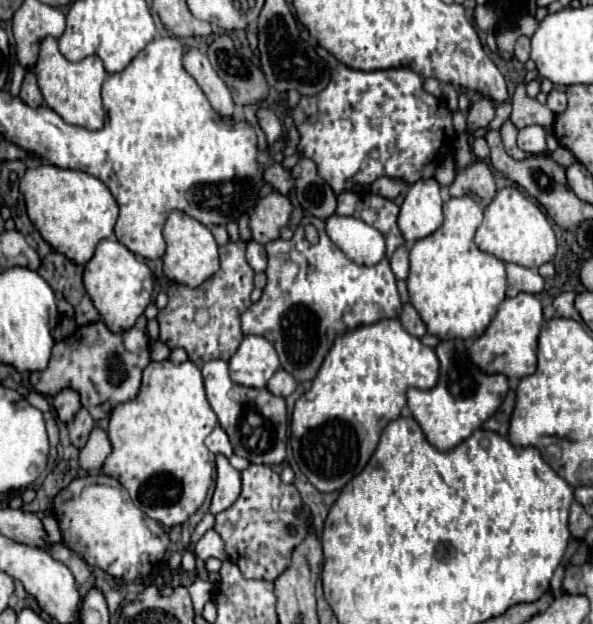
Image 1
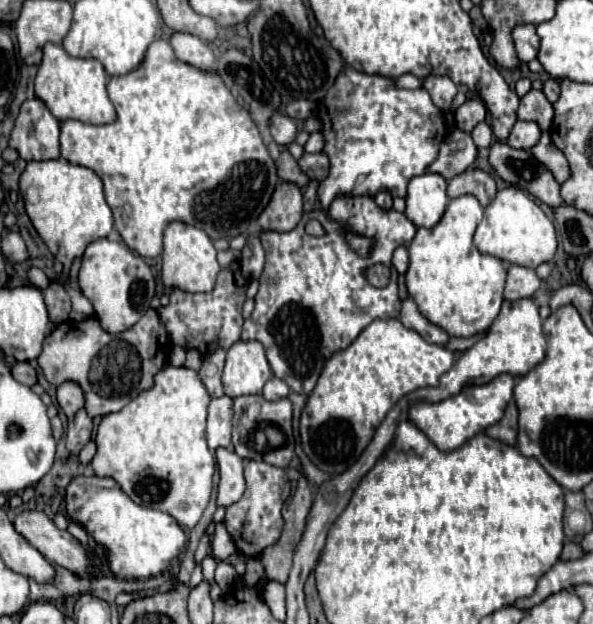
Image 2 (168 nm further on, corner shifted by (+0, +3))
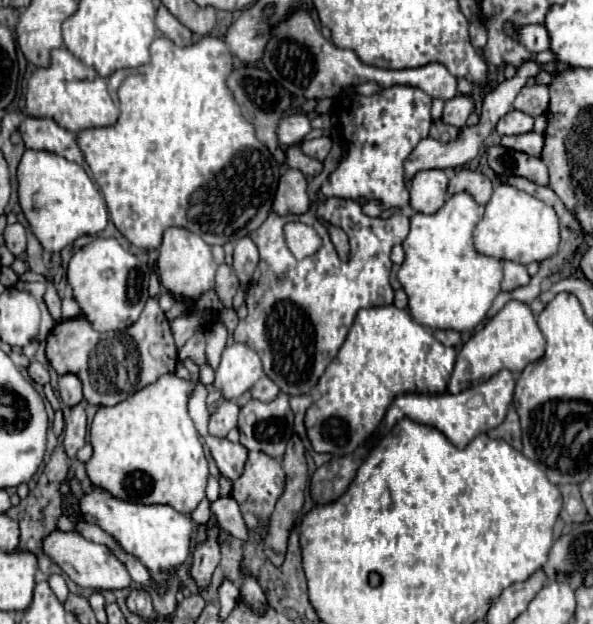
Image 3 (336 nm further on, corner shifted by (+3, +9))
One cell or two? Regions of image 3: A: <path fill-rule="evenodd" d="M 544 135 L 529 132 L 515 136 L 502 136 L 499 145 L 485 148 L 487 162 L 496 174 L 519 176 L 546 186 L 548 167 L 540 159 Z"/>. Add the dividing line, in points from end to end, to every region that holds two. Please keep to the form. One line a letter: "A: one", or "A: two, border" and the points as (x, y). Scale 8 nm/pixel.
A: two, border (499, 145), (501, 144), (505, 147), (538, 157)

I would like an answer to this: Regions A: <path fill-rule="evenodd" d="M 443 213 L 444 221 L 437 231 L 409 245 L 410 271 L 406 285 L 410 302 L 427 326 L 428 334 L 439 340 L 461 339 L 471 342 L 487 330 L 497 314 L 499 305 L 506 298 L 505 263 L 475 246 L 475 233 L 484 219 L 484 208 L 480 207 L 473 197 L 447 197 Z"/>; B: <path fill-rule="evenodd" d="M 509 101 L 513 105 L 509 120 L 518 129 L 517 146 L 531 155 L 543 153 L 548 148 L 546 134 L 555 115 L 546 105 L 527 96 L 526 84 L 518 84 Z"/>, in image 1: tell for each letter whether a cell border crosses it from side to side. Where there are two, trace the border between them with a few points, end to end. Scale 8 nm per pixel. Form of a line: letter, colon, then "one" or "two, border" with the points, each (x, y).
A: one
B: two, border (518, 130), (523, 126), (536, 123), (546, 131)

